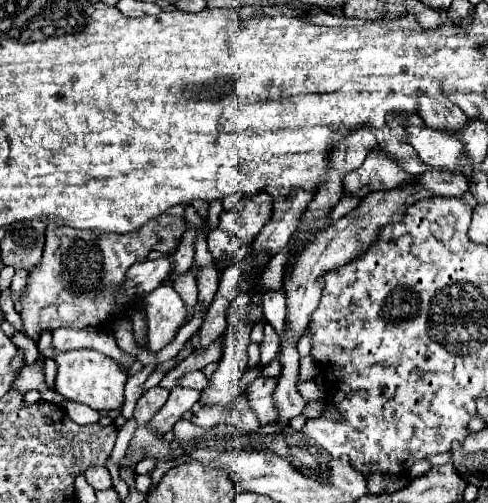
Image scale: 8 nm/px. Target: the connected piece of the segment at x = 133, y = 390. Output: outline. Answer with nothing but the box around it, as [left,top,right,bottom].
[122,365,154,419]

